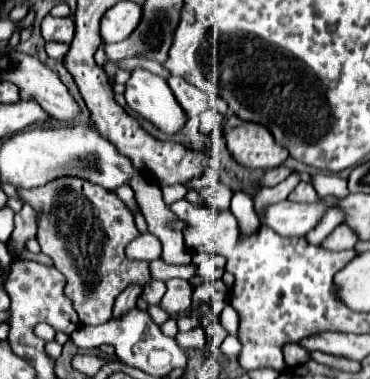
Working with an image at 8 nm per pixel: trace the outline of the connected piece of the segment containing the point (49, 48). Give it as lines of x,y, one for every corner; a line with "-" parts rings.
45,43
45,51
53,59
63,59
65,53
69,51
69,45
67,43

